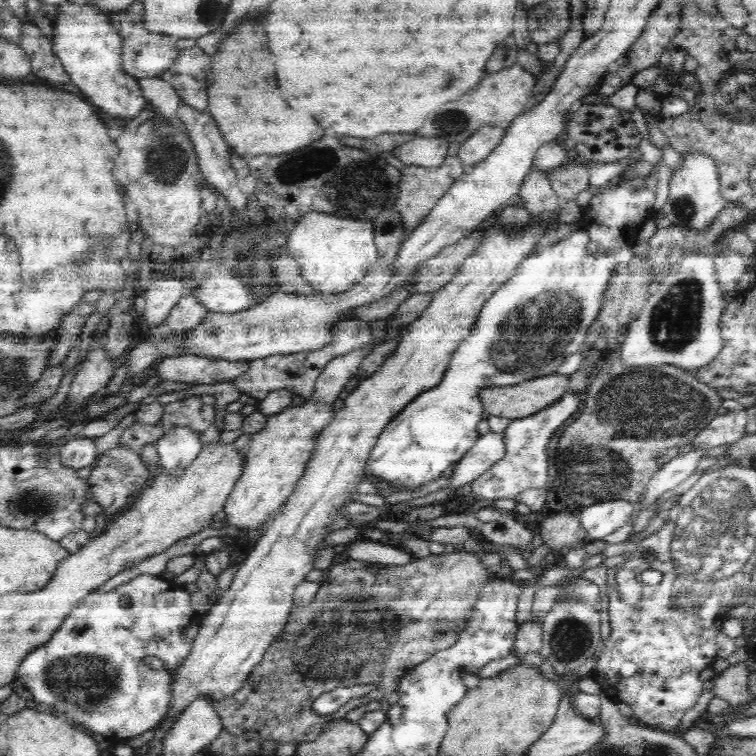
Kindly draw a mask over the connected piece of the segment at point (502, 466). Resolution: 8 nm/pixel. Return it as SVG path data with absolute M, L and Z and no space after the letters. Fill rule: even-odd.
M566 390L555 403L528 417L514 419L502 433L506 445L504 456L488 472L470 483L474 500L494 501L498 498L516 500L516 496L528 488L545 488L545 484L550 481L548 453L545 449L548 446L548 439L552 438L552 433L558 430L572 413L575 413L578 404L580 404L580 395Z

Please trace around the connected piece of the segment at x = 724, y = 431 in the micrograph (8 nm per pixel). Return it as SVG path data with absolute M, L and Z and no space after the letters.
M748 409L728 411L721 415L714 415L712 420L692 436L693 449L716 448L722 444L732 444L745 435L748 424Z

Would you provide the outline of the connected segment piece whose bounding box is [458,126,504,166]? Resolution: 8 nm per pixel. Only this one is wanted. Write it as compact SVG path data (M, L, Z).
M483 126L460 145L458 156L465 166L473 165L484 158L499 145L504 138L504 128L500 126Z

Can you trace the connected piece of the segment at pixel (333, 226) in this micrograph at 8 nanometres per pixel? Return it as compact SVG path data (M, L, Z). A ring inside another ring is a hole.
M324 211L307 212L290 227L286 251L300 265L304 280L318 293L338 294L350 290L378 260L372 221L340 217Z

